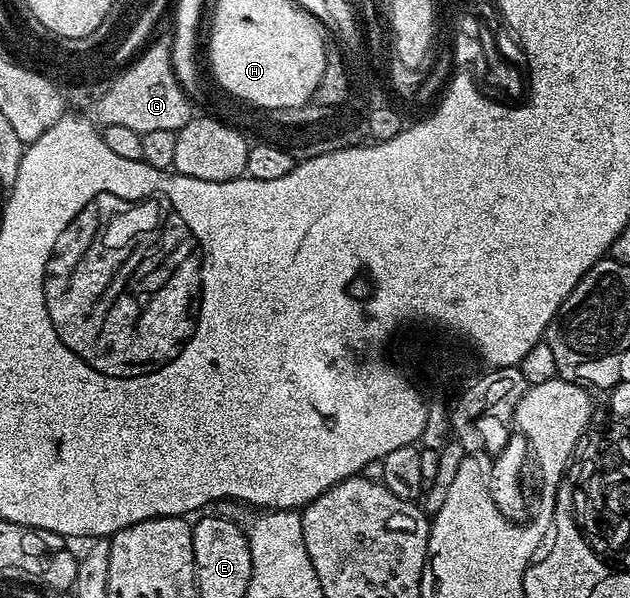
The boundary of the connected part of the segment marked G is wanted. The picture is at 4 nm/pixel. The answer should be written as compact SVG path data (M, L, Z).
M152 39L123 68L118 74L118 84L108 92L107 96L102 97L101 102L97 102L93 107L95 113L94 119L103 126L126 126L129 130L137 130L141 134L149 130L169 130L170 132L178 132L180 128L185 127L193 118L191 112L192 97L183 92L181 85L178 84L177 78L174 76L173 62L170 56L170 39L163 40Z

